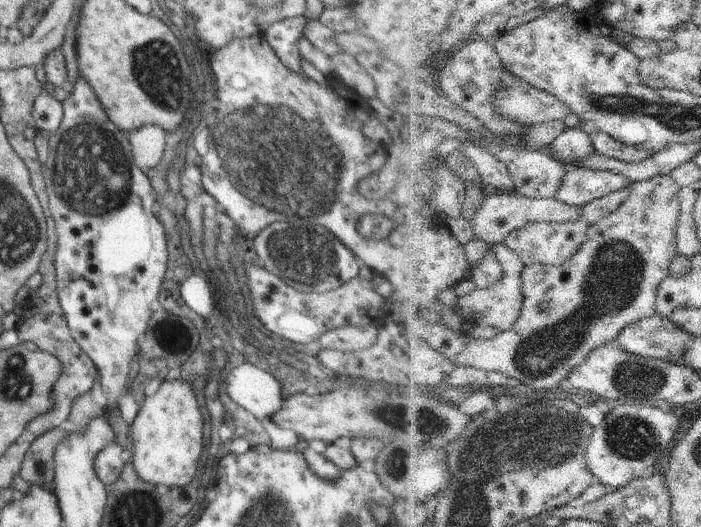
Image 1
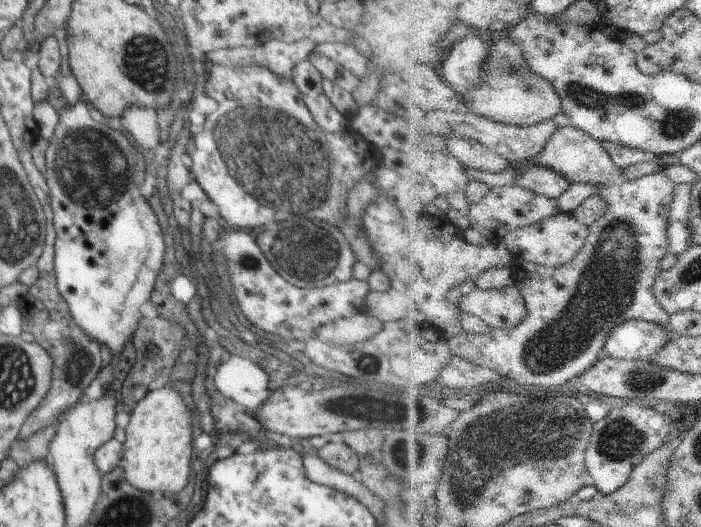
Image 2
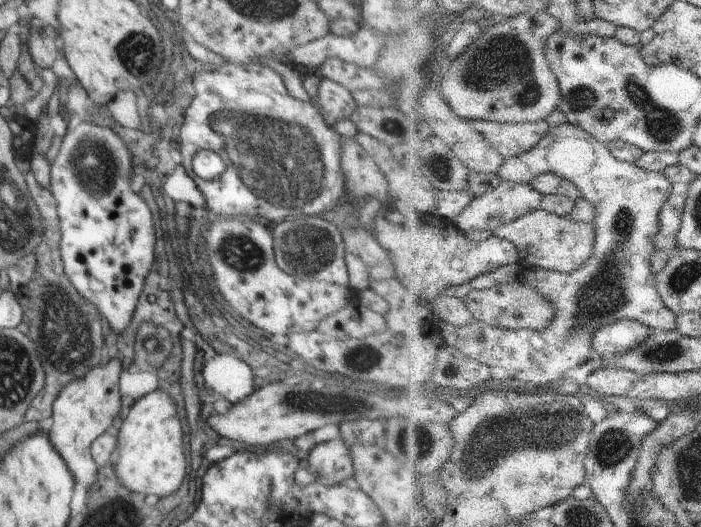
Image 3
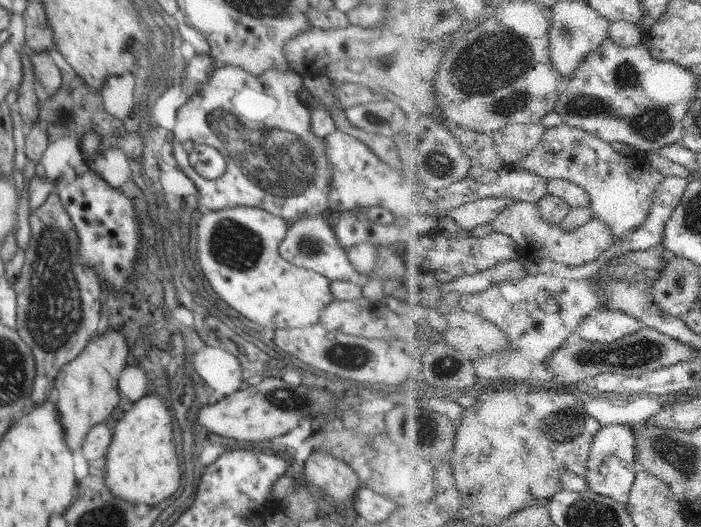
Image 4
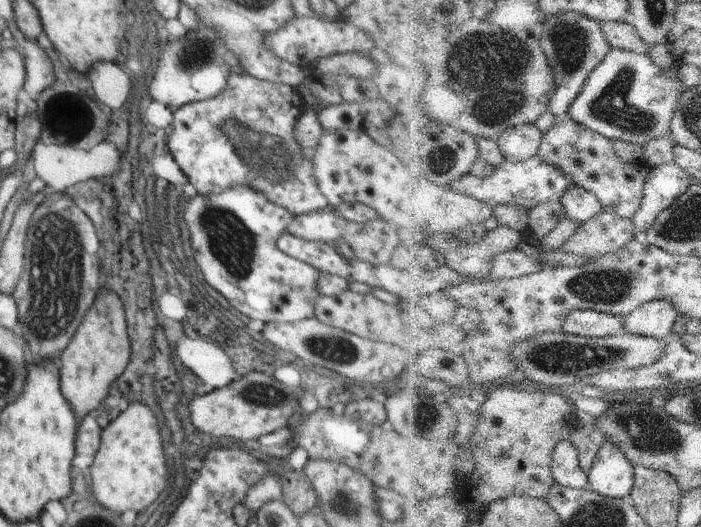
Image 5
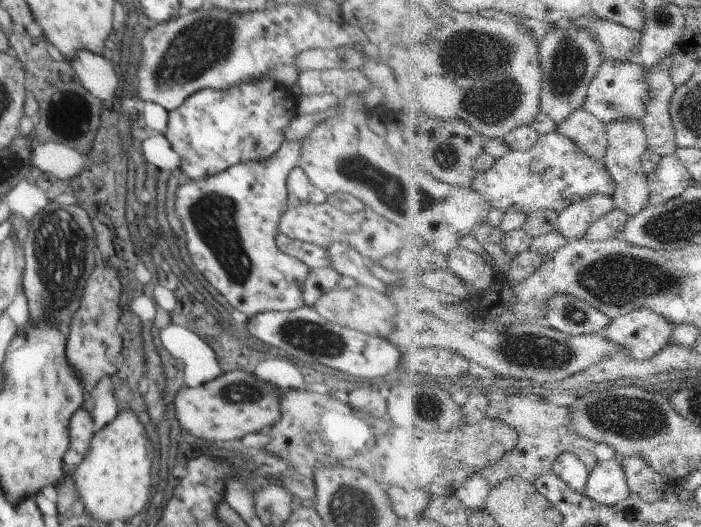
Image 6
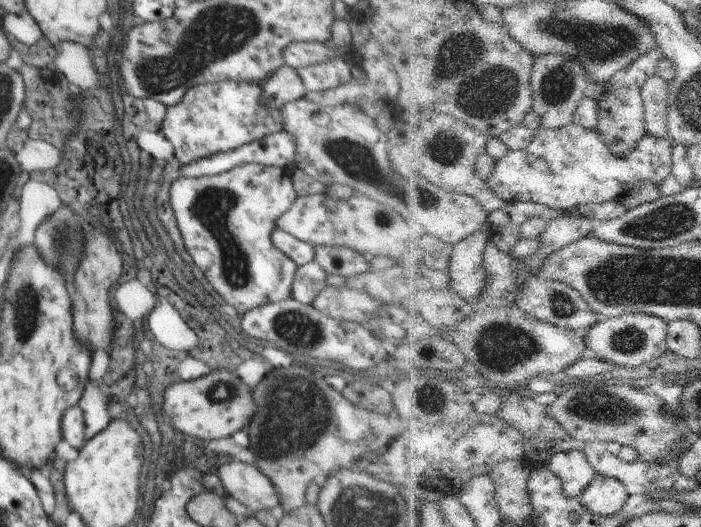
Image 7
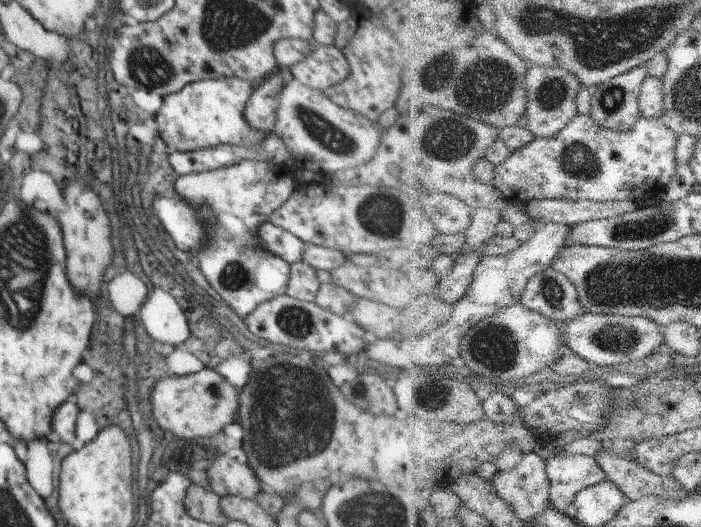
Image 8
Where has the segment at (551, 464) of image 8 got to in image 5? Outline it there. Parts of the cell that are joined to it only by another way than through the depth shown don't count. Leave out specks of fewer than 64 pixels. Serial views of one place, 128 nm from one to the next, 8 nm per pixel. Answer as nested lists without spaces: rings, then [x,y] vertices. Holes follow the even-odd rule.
[[[566,441],[557,449],[553,476],[563,486],[589,489],[589,472],[581,464],[581,449],[574,442]]]

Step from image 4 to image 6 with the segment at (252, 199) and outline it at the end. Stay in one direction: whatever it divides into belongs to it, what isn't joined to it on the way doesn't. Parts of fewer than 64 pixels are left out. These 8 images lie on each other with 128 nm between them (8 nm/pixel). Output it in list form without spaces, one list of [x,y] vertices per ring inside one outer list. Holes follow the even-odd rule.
[[[264,77],[262,80],[240,82],[228,90],[203,89],[191,95],[178,109],[168,114],[165,138],[181,158],[180,169],[188,180],[198,181],[207,176],[218,175],[239,163],[269,160],[280,153],[286,142],[286,128],[297,115],[299,96],[294,90]],[[294,166],[287,176],[287,192],[291,207],[327,203],[327,195],[308,179],[300,166]]]

